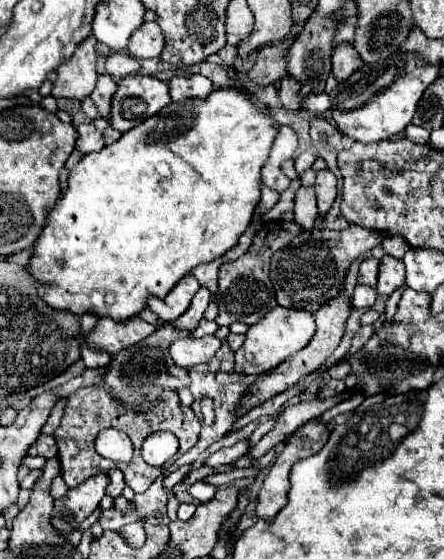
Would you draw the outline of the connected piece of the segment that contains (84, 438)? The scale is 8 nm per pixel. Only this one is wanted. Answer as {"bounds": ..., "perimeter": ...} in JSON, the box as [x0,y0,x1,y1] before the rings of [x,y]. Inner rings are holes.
{"bounds":[54,387,132,487],"perimeter":[[[84,387],[78,389],[76,393],[72,393],[68,397],[68,405],[62,417],[60,427],[54,431],[54,439],[56,439],[56,447],[58,447],[58,461],[60,461],[60,473],[66,481],[66,485],[78,487],[82,481],[108,471],[108,461],[104,463],[102,457],[94,451],[94,439],[98,435],[98,431],[106,429],[106,427],[114,427],[120,431],[132,431],[132,427],[128,427],[128,415],[126,415],[126,407],[120,405],[118,399],[114,399],[104,387]]]}

